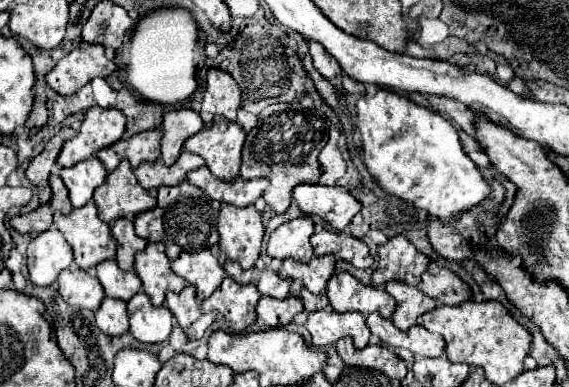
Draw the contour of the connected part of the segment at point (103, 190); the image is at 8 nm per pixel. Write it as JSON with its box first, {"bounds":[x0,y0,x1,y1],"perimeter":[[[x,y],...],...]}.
{"bounds":[93,161,157,223],"perimeter":[[[121,161],[119,167],[107,175],[107,181],[95,189],[93,199],[105,223],[113,223],[119,217],[133,219],[157,203],[149,191],[141,189],[129,161]]]}

